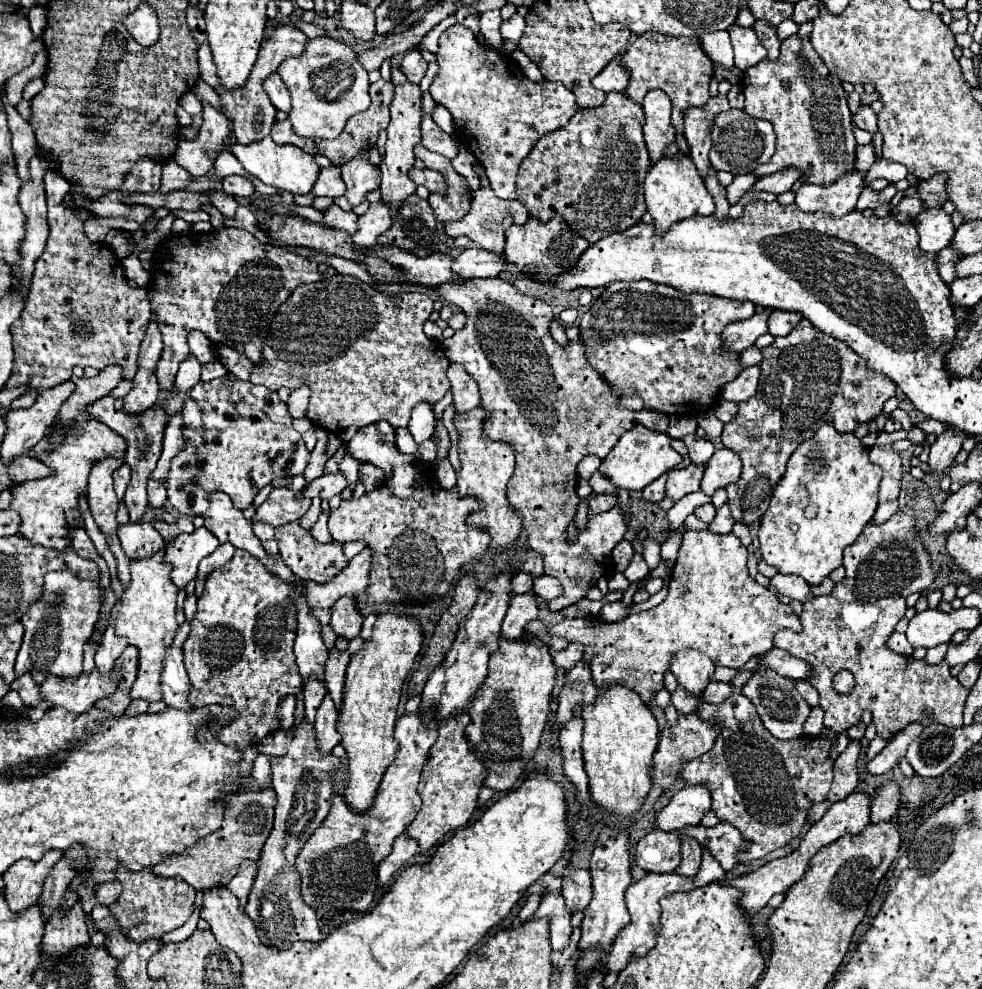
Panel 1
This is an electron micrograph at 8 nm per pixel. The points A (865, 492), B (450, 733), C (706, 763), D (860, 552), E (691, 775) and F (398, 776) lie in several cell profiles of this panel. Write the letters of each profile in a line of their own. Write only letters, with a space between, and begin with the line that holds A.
A
B
C E
D
F

